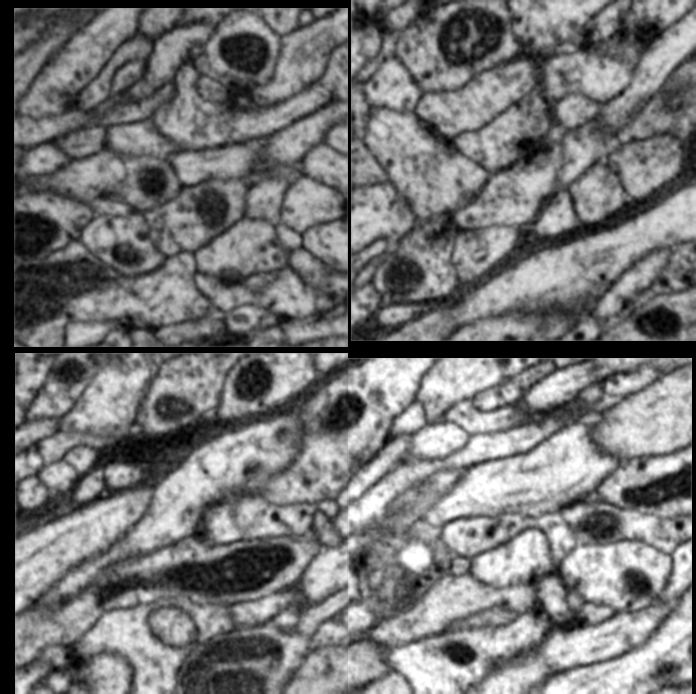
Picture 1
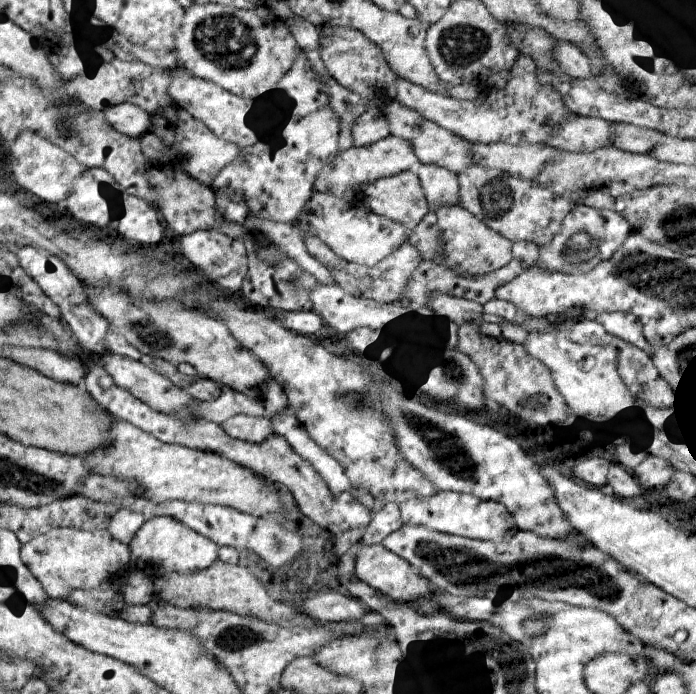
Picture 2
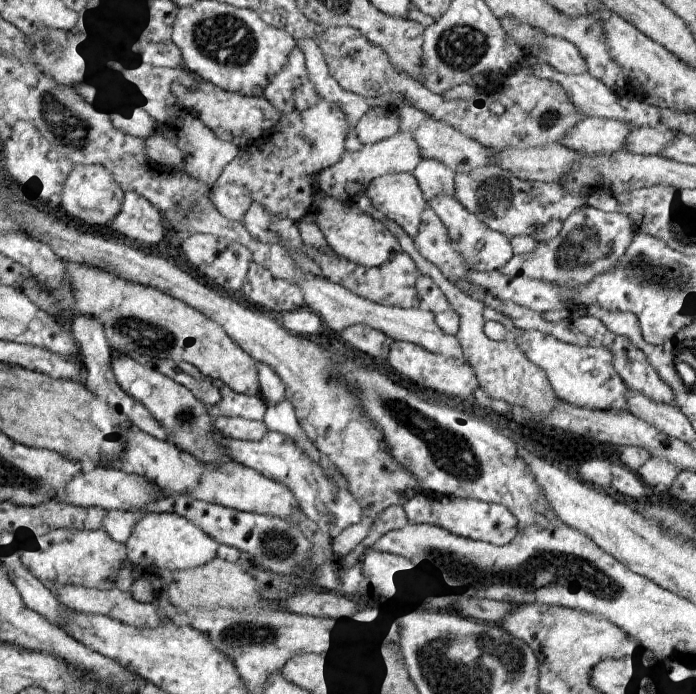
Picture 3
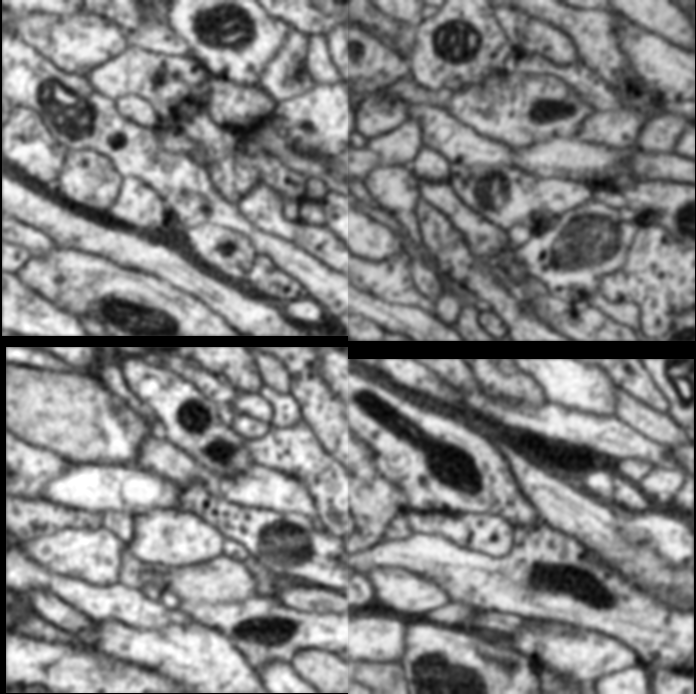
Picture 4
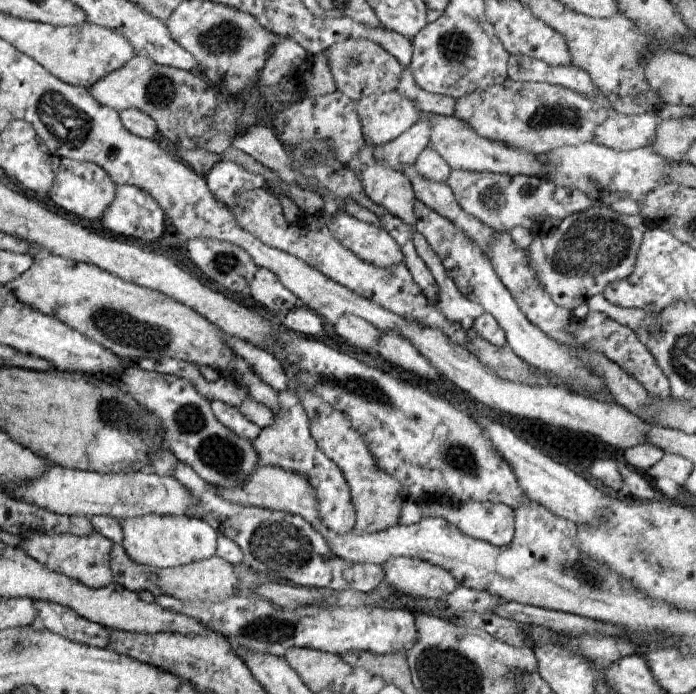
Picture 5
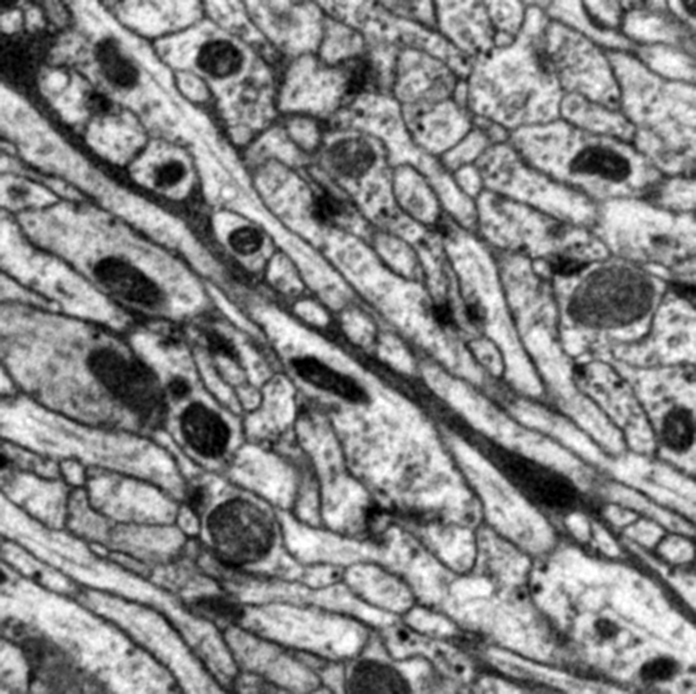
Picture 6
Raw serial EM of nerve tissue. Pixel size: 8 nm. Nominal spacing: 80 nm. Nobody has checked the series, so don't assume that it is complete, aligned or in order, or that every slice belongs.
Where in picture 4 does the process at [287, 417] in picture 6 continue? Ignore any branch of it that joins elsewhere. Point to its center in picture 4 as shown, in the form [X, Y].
[295, 451]

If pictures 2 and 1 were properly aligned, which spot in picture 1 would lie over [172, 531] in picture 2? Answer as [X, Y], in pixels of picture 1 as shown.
[519, 542]

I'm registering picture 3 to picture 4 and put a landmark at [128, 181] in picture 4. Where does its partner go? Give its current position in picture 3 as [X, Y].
[126, 193]

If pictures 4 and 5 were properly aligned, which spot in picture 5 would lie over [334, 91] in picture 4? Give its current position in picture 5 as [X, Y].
[332, 103]

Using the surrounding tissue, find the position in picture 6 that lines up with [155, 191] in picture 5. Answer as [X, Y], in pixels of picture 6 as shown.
[191, 155]

